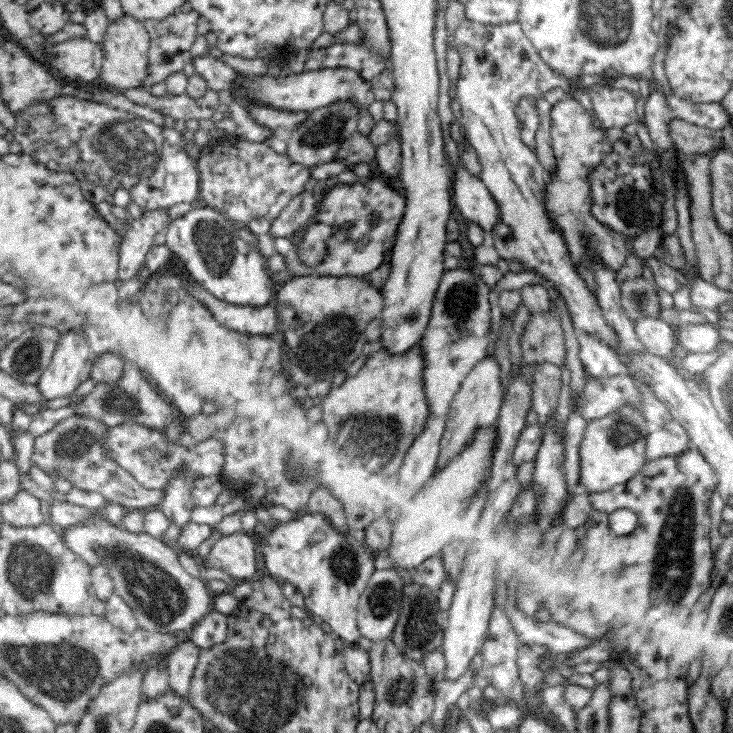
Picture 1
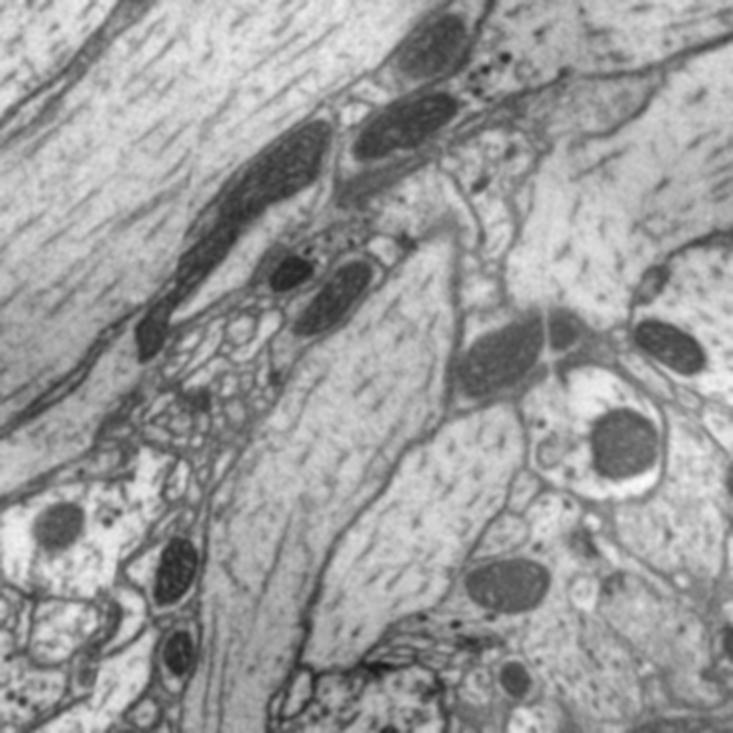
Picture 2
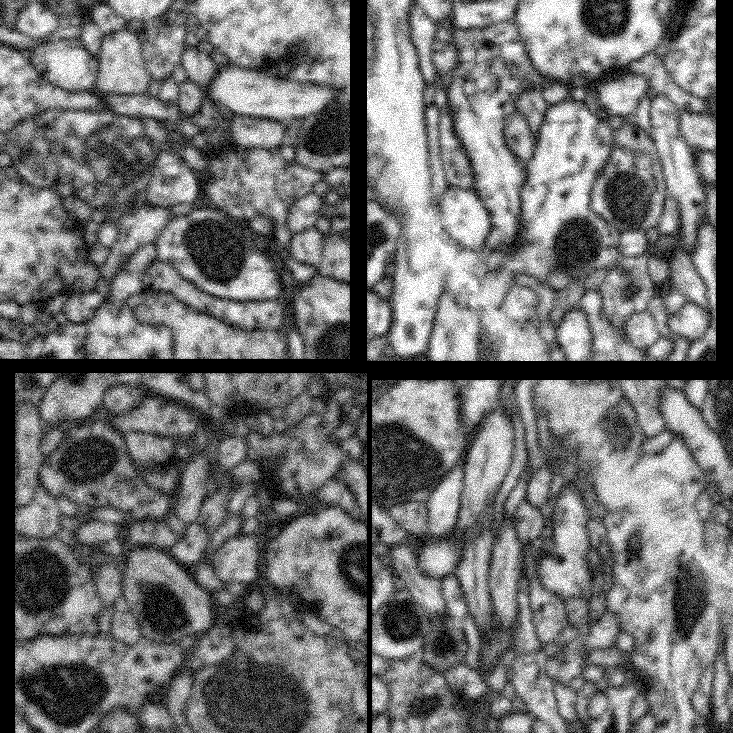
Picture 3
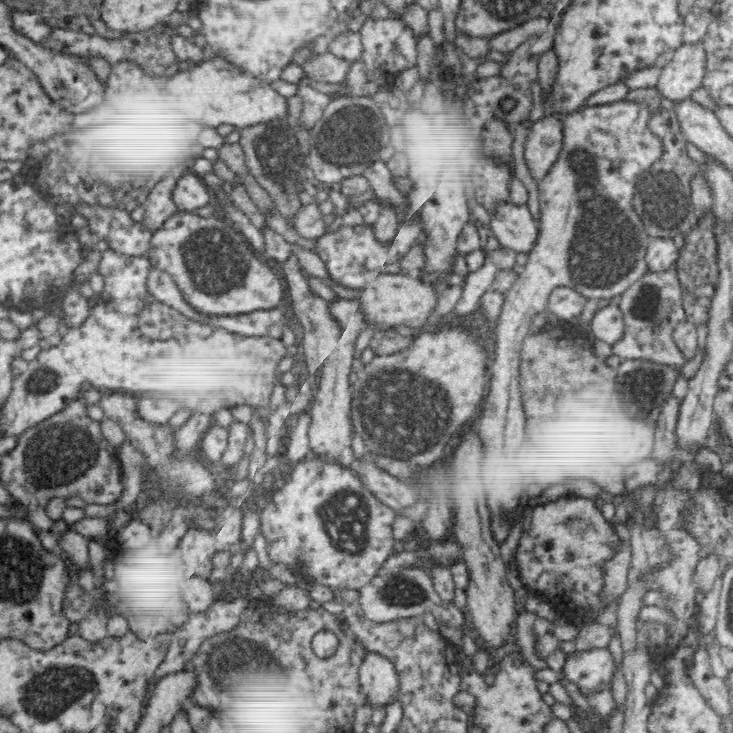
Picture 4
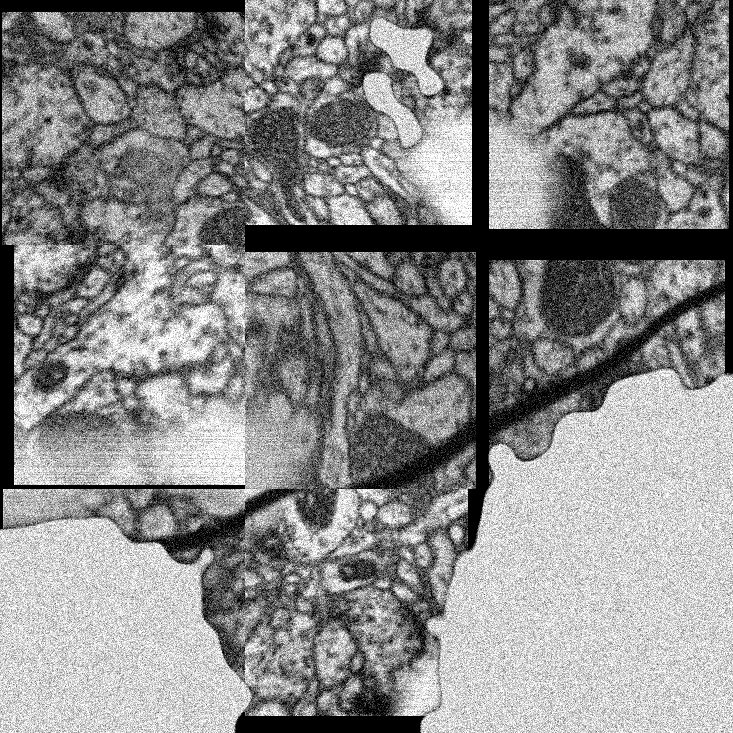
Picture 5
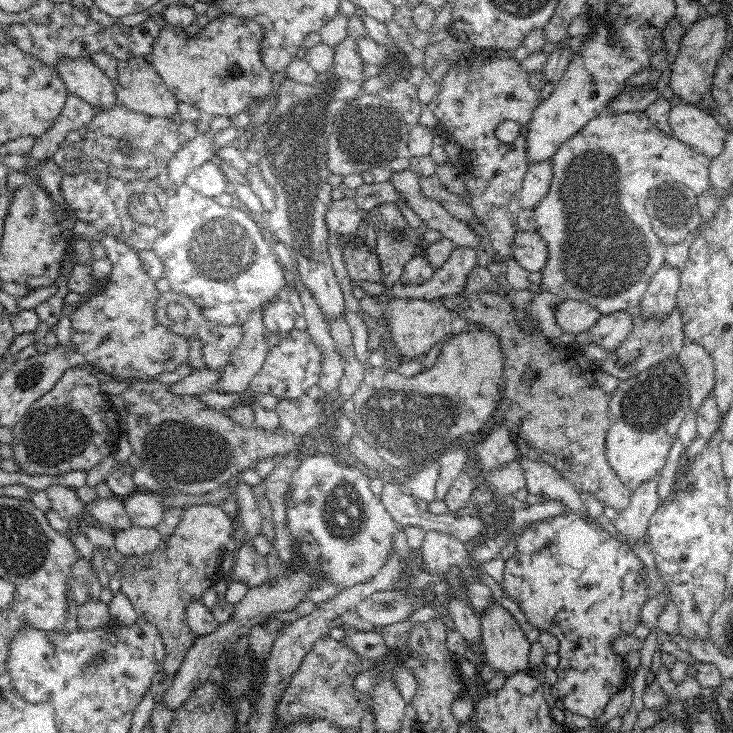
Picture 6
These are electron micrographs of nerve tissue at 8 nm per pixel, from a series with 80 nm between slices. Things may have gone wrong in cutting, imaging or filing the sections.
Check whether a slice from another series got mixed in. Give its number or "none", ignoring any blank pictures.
2

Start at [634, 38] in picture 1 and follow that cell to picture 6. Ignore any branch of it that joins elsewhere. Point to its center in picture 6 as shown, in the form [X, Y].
[629, 32]

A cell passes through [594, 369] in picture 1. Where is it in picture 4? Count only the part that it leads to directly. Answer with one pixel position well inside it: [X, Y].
[609, 326]

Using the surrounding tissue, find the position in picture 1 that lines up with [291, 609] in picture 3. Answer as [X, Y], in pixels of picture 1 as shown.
[286, 599]

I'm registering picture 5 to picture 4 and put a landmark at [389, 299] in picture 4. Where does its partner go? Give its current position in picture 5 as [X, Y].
[382, 322]

